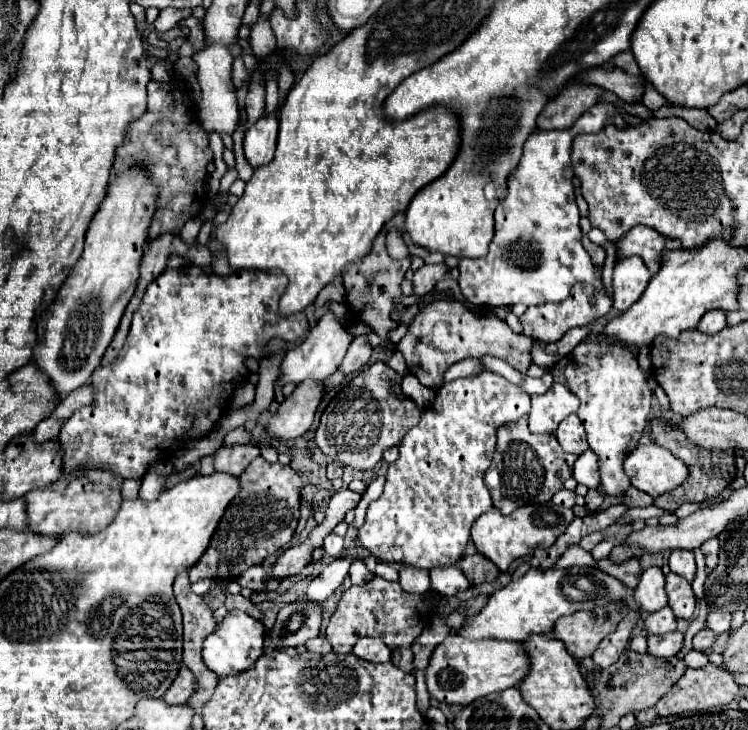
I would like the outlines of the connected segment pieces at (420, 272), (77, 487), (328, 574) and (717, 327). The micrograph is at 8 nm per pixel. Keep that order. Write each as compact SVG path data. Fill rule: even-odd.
M443 263L423 265L421 269L417 269L413 275L413 295L421 297L421 295L427 295L429 291L433 291L437 281L441 281L447 275L447 271L449 269Z
M93 467L93 471L85 471L81 477L65 475L65 471L61 471L57 483L51 483L41 491L29 491L29 495L25 495L29 529L43 535L65 535L71 531L97 533L105 529L119 511L123 501L121 485L121 475L113 475L113 471L105 469Z
M349 553L345 557L339 557L335 561L331 561L323 571L321 575L317 575L307 591L305 591L305 599L307 601L313 601L313 603L323 603L331 593L335 593L335 589L339 589L339 585L343 583L343 579L349 575L349 567L351 563L357 559L355 553Z
M707 311L707 313L701 317L699 331L707 333L707 335L713 335L713 333L719 333L725 325L727 325L727 321L725 321L725 311Z

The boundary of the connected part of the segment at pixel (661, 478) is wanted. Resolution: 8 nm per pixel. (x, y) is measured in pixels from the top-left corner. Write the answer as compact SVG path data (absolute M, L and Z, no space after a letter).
M657 443L639 445L625 459L623 469L631 485L651 497L659 497L665 491L673 491L689 475L685 463Z

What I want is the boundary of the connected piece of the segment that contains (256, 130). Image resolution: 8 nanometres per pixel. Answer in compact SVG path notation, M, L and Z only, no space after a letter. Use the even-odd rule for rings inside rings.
M265 115L245 133L243 149L253 169L273 161L275 145L277 145L277 129L279 129L279 121L273 115Z

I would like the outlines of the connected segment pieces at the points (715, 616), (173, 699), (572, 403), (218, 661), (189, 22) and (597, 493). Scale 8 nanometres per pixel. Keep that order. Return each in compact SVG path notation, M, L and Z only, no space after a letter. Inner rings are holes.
M711 611L707 615L707 627L715 633L725 633L731 627L731 613L725 611Z
M181 667L181 671L179 671L179 675L177 675L177 679L173 681L173 685L167 689L167 693L165 693L165 701L167 703L187 703L187 699L193 695L193 691L195 691L195 687L197 687L197 679L195 679L195 675L189 671L189 667Z
M553 383L543 395L533 395L531 403L529 429L535 433L553 433L565 417L579 409L579 399L561 383Z
M229 611L223 623L205 639L203 661L219 677L237 675L245 671L247 667L253 667L253 663L261 657L263 641L265 641L265 627L259 619L253 619L251 615L243 611Z
M192 15L187 19L183 19L181 24L190 28L190 34L188 36L188 41L192 44L194 48L194 53L201 51L205 47L205 35L202 28L202 24Z
M589 489L587 497L585 497L587 509L599 509L603 505L603 499L605 499L605 495L601 489Z

